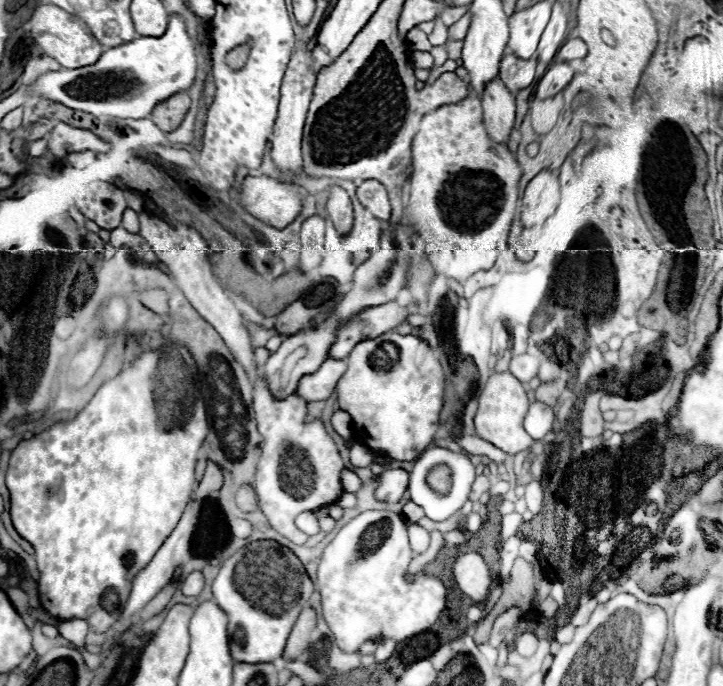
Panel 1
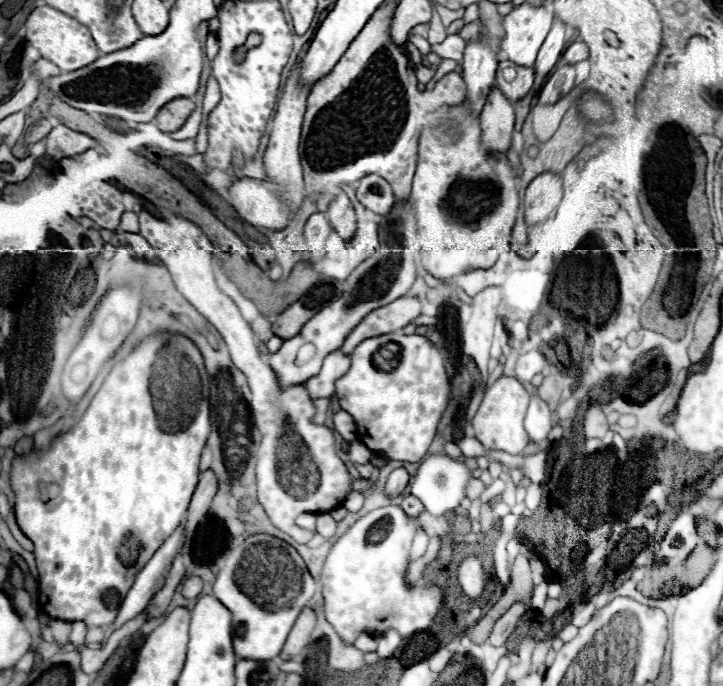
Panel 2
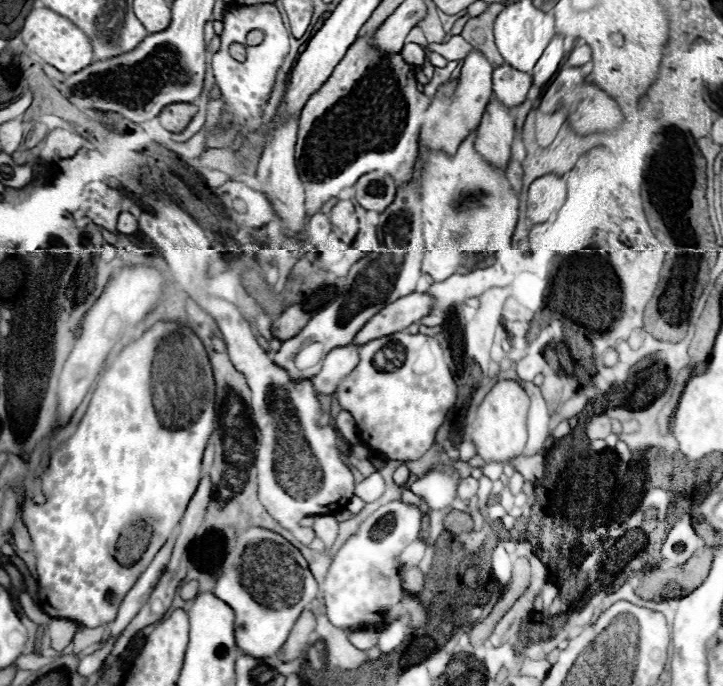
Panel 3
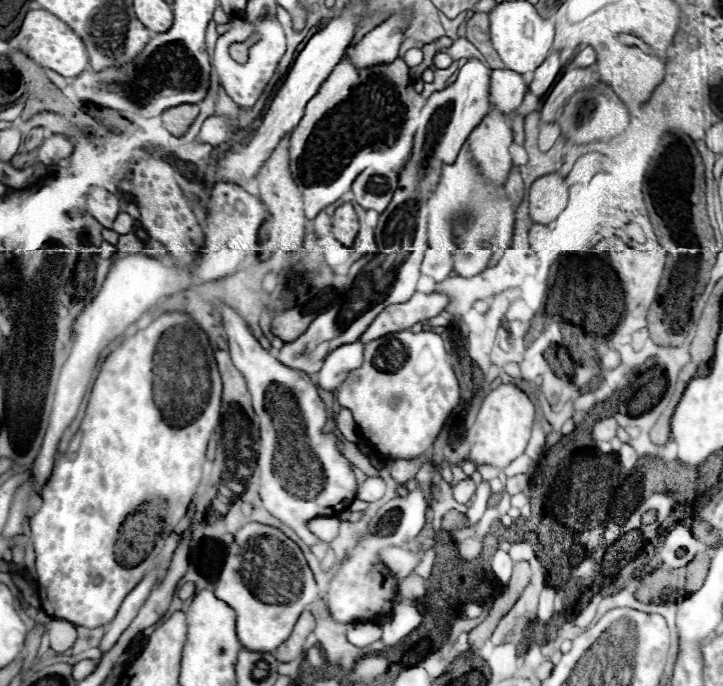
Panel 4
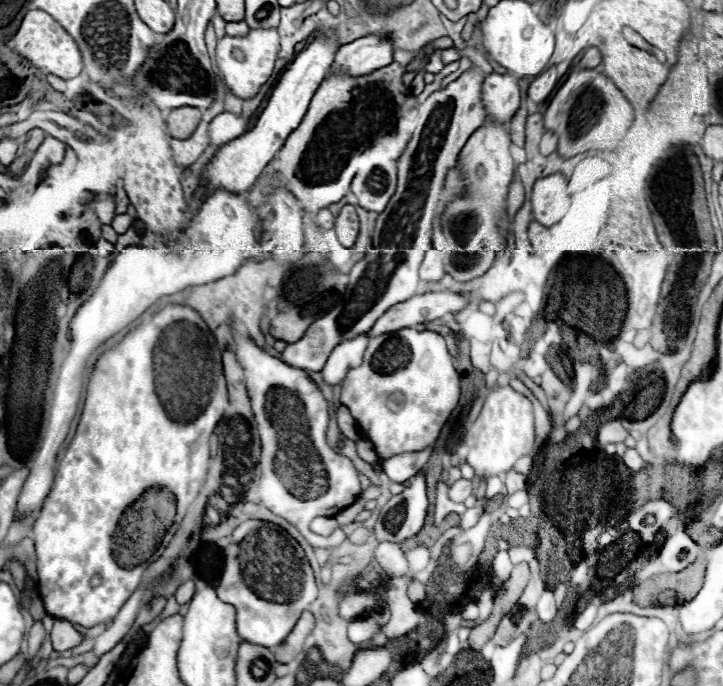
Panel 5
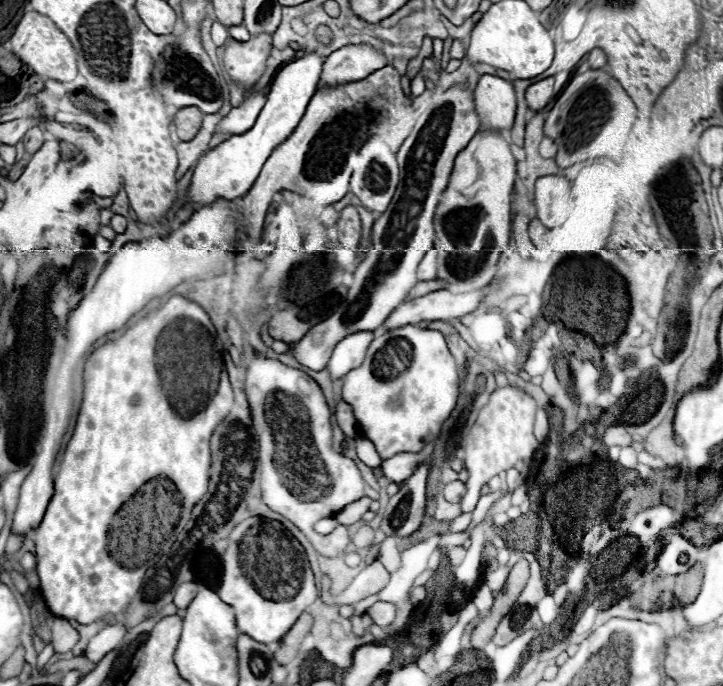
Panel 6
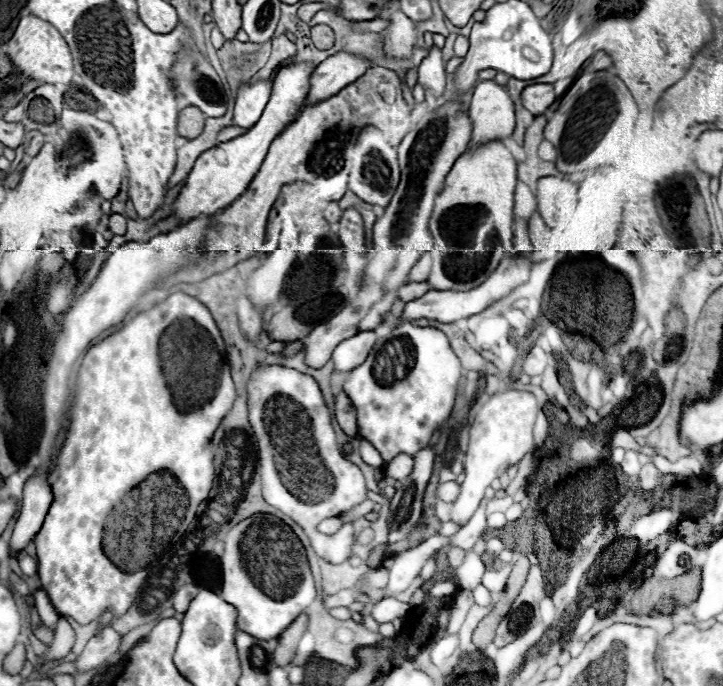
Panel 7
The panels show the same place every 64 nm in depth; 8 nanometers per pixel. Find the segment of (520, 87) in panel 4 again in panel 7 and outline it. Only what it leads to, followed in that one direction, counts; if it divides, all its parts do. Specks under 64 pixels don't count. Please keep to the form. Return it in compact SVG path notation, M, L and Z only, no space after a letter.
M482 80L474 90L476 94L470 104L470 118L474 122L470 146L488 142L488 138L504 140L510 136L514 130L514 102L508 88L494 80Z

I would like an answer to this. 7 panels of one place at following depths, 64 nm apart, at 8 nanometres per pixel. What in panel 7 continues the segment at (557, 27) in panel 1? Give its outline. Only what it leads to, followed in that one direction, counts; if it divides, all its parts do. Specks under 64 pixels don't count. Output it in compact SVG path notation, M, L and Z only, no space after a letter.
M534 84L528 86L522 92L522 104L526 110L530 110L534 116L544 114L544 110L556 100L554 86L552 84Z

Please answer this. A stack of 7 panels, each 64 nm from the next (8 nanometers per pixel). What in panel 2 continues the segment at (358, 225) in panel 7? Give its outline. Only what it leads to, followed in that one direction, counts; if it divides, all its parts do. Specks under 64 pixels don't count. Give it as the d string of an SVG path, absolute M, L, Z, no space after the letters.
M344 192L336 194L336 198L330 202L328 220L330 220L332 228L338 232L340 238L350 240L354 236L354 232L356 232L356 214L354 214L354 208L352 208L352 204L350 204L350 200Z

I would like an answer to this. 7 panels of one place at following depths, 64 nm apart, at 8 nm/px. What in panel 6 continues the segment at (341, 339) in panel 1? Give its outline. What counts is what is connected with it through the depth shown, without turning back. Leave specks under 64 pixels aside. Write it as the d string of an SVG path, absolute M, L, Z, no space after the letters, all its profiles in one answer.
M436 290L420 298L412 298L386 318L384 326L388 330L406 326L406 324L418 324L422 320L450 320L450 318L462 318L464 314L472 312L480 300L484 298L484 290L474 290L466 294L452 294L448 290Z

